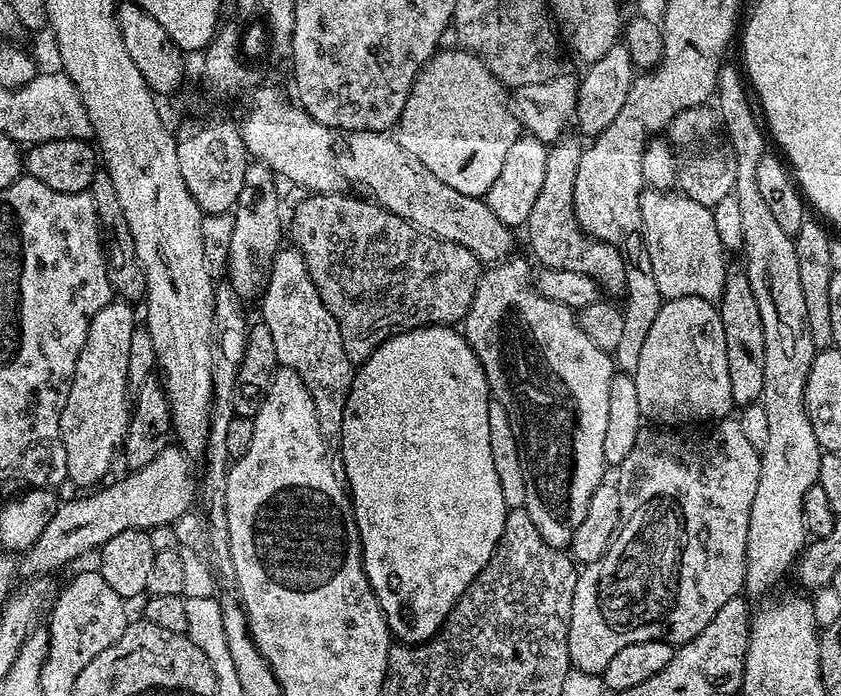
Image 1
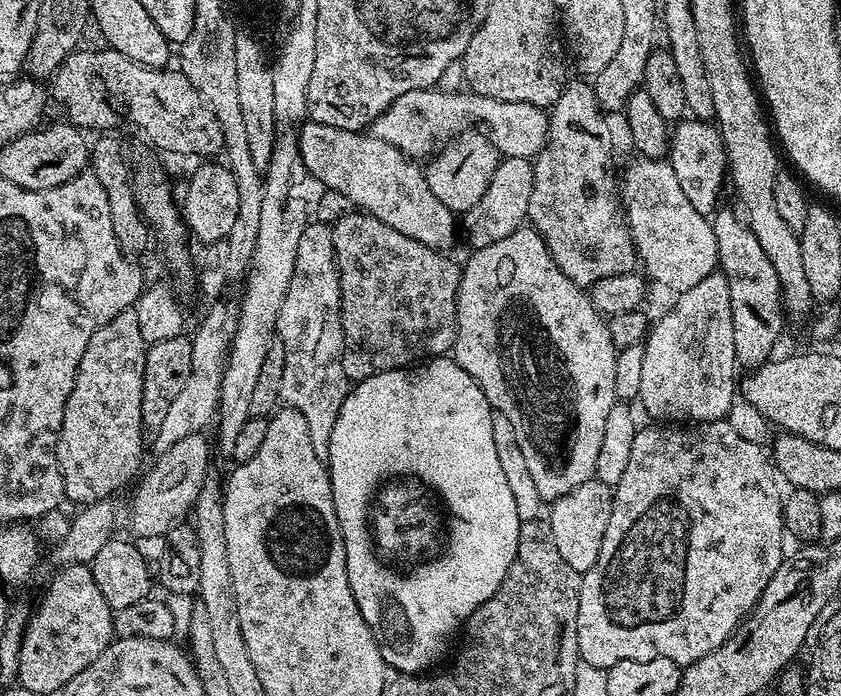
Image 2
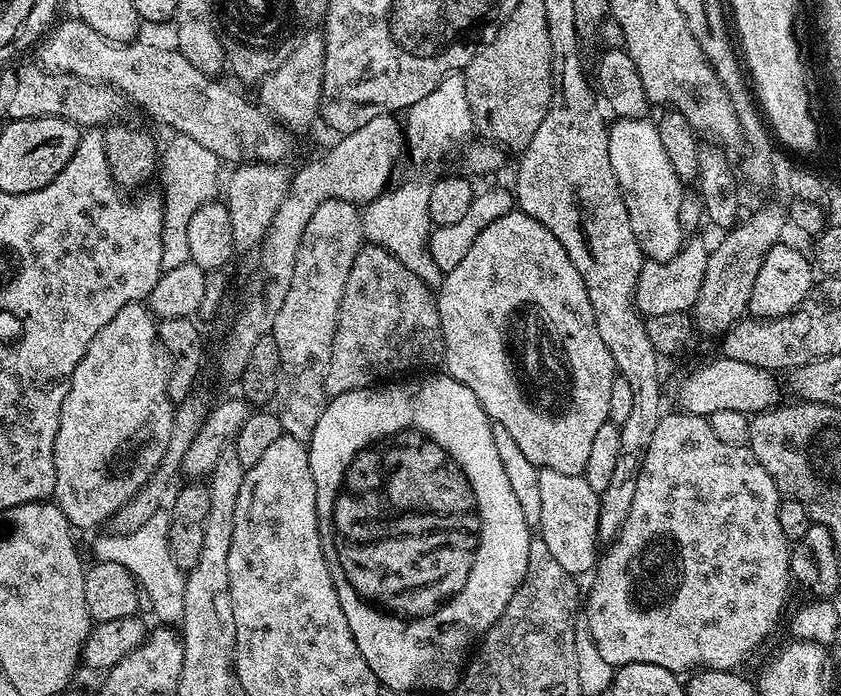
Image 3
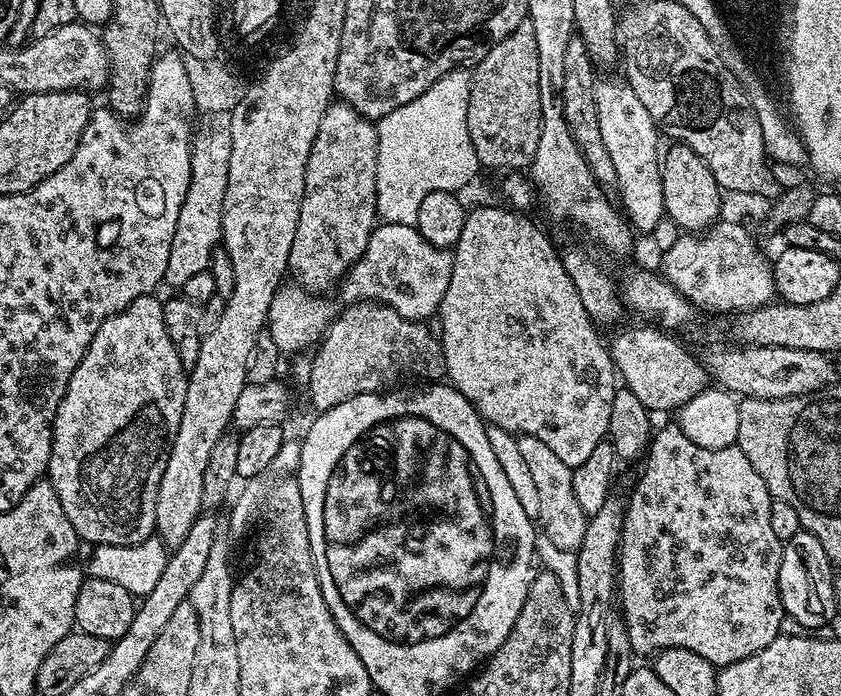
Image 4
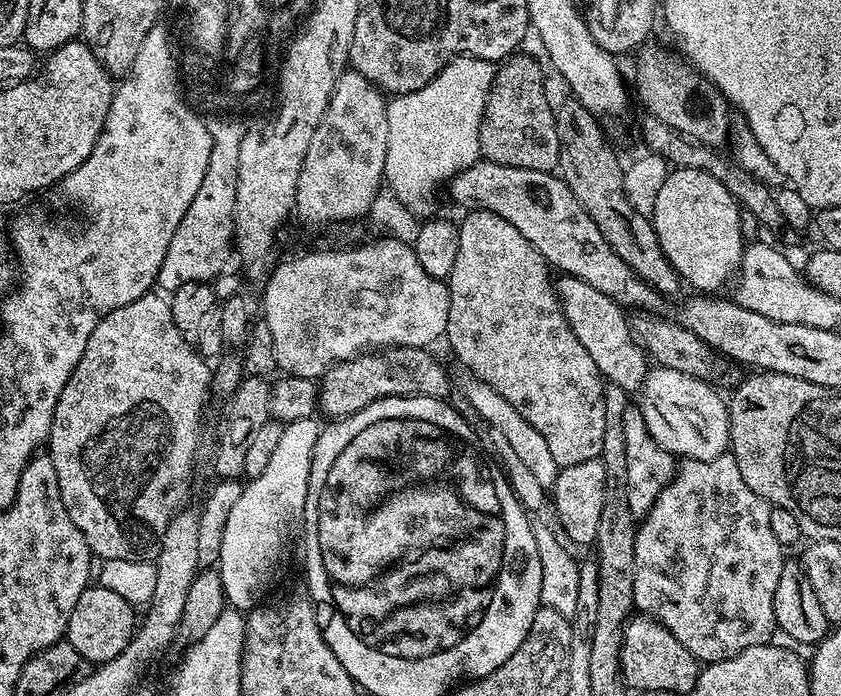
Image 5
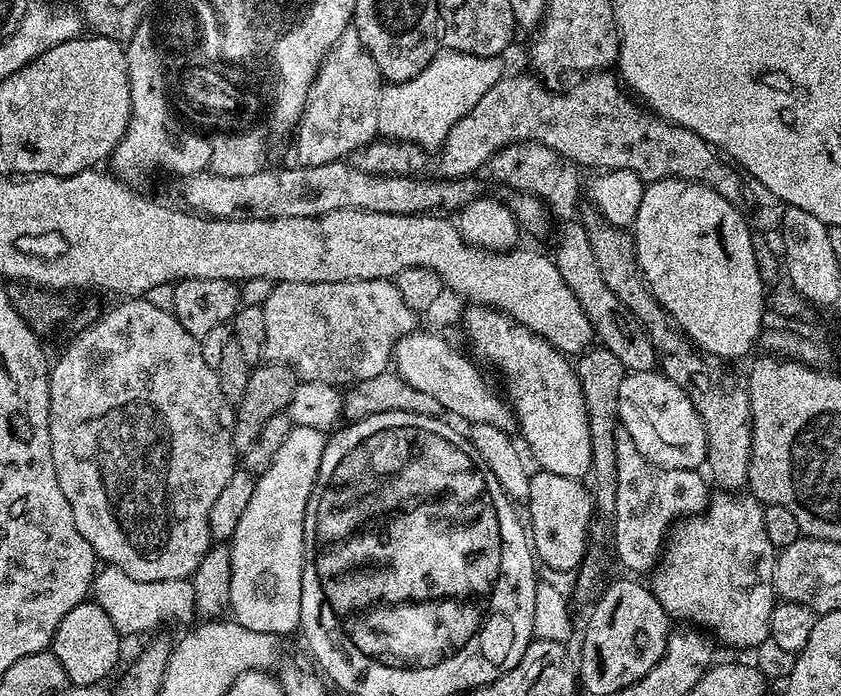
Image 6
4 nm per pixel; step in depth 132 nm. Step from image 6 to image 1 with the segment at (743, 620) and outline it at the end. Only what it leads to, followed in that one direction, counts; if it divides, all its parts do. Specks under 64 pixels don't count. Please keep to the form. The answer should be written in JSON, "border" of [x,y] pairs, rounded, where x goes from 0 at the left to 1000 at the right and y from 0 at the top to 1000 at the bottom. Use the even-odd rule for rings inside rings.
{"border":[[[853,602],[841,612],[766,612],[759,624],[759,635],[754,635],[754,647],[744,658],[744,664],[735,668],[737,690],[731,691],[737,717],[737,757],[732,760],[732,772],[728,783],[711,802],[711,807],[693,812],[685,829],[683,848],[683,871],[678,882],[678,905],[675,907],[675,947],[679,958],[687,966],[700,966],[712,971],[721,963],[725,945],[740,934],[740,928],[754,922],[773,922],[791,918],[800,928],[820,922],[839,899],[844,899],[844,888],[868,865],[868,859],[885,851],[887,830],[887,767],[892,756],[892,727],[897,727],[897,708],[901,705],[901,681],[904,680],[904,645],[892,641],[887,622],[882,619],[879,602]]]}

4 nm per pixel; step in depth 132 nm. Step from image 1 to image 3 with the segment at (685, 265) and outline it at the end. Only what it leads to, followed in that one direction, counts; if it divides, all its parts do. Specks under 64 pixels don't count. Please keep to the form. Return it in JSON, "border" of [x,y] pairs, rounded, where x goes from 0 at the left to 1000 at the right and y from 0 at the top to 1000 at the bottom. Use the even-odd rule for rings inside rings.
{"border":[[[734,171],[724,182],[725,239],[730,239],[730,256],[735,256],[749,307],[749,330],[754,330],[759,353],[772,374],[795,374],[816,349],[816,332],[806,316],[816,274],[806,250],[801,250],[801,239],[797,239],[797,227],[792,227],[784,182],[773,174]]]}

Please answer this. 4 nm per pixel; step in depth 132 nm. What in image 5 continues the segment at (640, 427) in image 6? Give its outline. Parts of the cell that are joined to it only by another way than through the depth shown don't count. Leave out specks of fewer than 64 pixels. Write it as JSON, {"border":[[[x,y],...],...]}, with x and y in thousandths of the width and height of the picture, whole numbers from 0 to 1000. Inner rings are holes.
{"border":[[[784,526],[776,527],[766,546],[759,565],[759,585],[763,601],[768,601],[768,618],[787,647],[801,657],[813,661],[843,661],[862,654],[868,644],[868,606],[866,605],[866,582],[862,570],[851,565],[848,553],[838,546],[825,543],[820,537],[811,537],[811,532],[797,532]]]}

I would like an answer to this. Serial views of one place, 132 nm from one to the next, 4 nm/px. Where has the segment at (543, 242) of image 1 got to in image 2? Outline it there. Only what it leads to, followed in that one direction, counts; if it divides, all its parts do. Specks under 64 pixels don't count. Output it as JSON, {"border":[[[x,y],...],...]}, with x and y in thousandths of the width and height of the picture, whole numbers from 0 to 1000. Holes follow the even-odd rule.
{"border":[[[686,112],[672,121],[663,147],[658,149],[652,168],[652,200],[643,214],[641,223],[636,226],[633,243],[635,244],[635,273],[630,279],[630,302],[628,303],[628,316],[631,326],[637,329],[637,335],[649,348],[659,376],[663,376],[666,386],[678,398],[684,408],[699,417],[716,399],[725,399],[730,394],[750,391],[757,384],[759,369],[756,365],[756,349],[751,346],[751,333],[747,328],[747,318],[743,306],[740,303],[740,282],[735,274],[735,259],[728,254],[728,184],[723,180],[724,168],[717,155],[713,154],[711,141],[707,138],[707,129],[703,119],[693,121],[693,114]]]}

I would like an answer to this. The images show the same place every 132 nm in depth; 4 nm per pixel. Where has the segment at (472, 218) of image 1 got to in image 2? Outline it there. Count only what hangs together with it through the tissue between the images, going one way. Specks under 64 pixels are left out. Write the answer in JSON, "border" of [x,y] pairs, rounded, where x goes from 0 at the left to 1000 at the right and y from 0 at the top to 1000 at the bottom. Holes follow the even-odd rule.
{"border":[[[363,175],[356,180],[357,220],[367,254],[379,259],[386,272],[401,276],[415,287],[415,295],[432,302],[439,310],[459,319],[459,325],[468,325],[473,336],[483,336],[483,342],[492,342],[507,353],[520,359],[533,359],[533,355],[545,345],[545,316],[537,303],[516,284],[516,277],[504,254],[505,243],[499,241],[491,226],[484,224],[477,213],[471,213],[464,204],[451,201],[449,197],[434,193],[432,188],[417,190],[397,181]]]}

